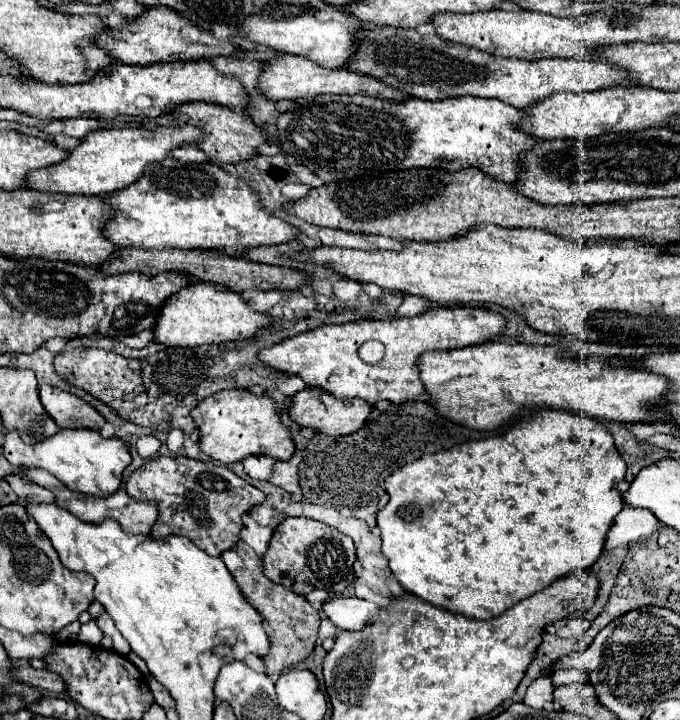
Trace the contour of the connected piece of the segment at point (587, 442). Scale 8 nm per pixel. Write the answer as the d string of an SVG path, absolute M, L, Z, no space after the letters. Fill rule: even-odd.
M534 410L532 414L520 417L519 421L513 424L502 436L492 436L484 440L468 440L464 444L458 444L450 450L442 450L430 456L422 456L412 464L406 464L406 468L400 468L398 472L390 474L386 478L386 492L390 496L388 504L378 512L378 528L382 532L382 552L390 562L390 570L402 584L406 592L412 592L414 596L434 604L442 606L456 614L466 614L468 618L488 620L504 610L512 608L526 596L532 596L534 592L546 588L550 582L572 574L578 568L590 568L606 542L606 534L616 518L616 514L622 510L622 498L618 492L618 482L624 480L626 462L620 462L620 454L614 446L614 440L610 432L604 428L602 422L574 414L564 410ZM612 474L614 484L608 484L604 476Z

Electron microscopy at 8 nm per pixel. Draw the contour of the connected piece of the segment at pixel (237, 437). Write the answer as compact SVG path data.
M242 388L222 390L214 396L208 396L206 400L200 400L190 416L200 430L200 450L224 464L242 462L248 456L272 456L274 460L290 460L294 454L290 432L278 422L274 400L266 394L254 396Z

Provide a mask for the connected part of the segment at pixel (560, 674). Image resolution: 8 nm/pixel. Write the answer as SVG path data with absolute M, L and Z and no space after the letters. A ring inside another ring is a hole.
M578 668L552 672L550 678L552 678L552 682L554 682L556 686L562 686L562 684L574 684L574 682L588 682L586 672L582 672L582 670L578 670Z

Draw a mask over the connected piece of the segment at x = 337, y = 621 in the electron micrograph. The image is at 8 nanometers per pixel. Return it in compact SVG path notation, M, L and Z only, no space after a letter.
M332 598L322 604L326 618L340 630L360 630L378 618L380 606L358 598Z

